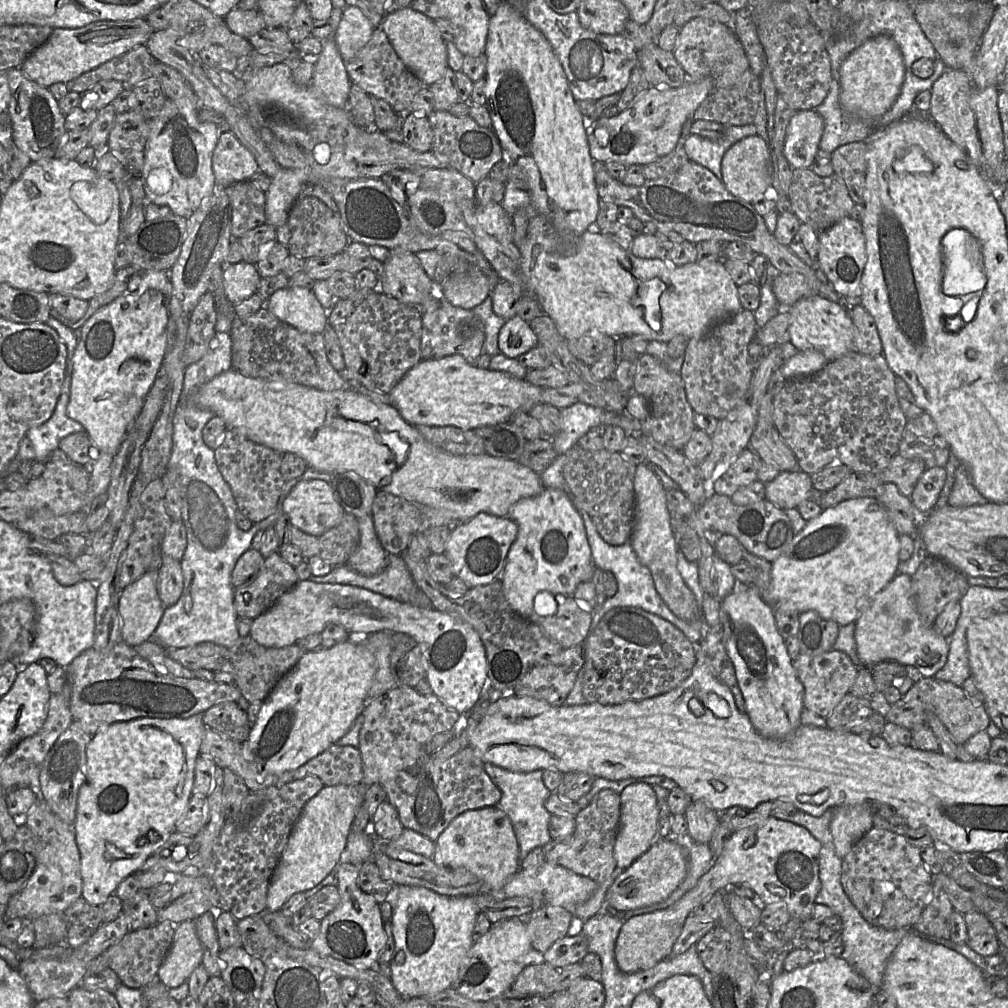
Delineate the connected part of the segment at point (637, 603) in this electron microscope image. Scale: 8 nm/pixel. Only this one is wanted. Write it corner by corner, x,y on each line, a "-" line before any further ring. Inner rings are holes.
584,510
578,511
581,514
584,522
594,566
604,571
613,572
618,583
617,593
614,596
607,598
599,609
593,609
591,613
592,621
590,625
590,632
594,630
598,622
608,611
616,607
636,607
652,614
658,615
663,619
669,621
679,630
681,630
694,646
699,645
700,642
705,639
706,632
706,622
703,619
702,614
701,618
690,622
686,622
674,615
657,592
650,570
639,561
630,541
620,546
609,545
599,535
588,513

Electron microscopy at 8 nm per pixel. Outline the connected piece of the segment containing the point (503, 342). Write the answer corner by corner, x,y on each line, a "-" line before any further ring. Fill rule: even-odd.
518,315
505,321
498,335
498,347
508,358
517,358
538,344
530,324

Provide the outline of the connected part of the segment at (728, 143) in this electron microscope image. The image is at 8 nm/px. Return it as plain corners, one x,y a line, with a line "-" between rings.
754,124
731,125
726,126
724,135
718,140
710,140
690,134
684,148
691,161
708,168
722,181
721,163
725,153
739,140
756,134
757,130

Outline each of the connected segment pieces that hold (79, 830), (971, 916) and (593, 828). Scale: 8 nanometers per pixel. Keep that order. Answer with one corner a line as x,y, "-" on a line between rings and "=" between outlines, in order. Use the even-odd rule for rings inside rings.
196,714
186,719
137,718
124,722
112,723
93,736
86,750
85,781
79,789
76,818
74,822
75,837
81,861
81,897
86,902
98,907
104,904
108,897
115,893
119,884
126,877
132,875
138,868
140,868
150,856
164,845
169,836
175,832
175,826
184,816
189,800
193,795
192,790
195,780
195,764
200,755
200,746
206,728
207,726
203,721
203,714
-
143,836
147,836
147,842
143,846
140,846
138,840
=
971,911
963,916
968,934
966,944
982,956
992,956
998,953
1000,943
986,916
978,911
=
611,789
599,791
574,817
575,830
570,837
552,839
542,847
546,862
565,867
597,883
606,881
617,867
614,845
620,826
620,812
620,795

